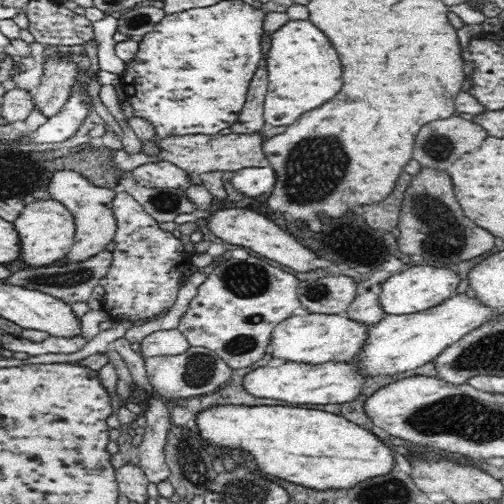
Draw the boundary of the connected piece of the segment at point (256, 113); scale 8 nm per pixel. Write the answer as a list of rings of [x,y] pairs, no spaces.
[[[258,68],[254,74],[254,80],[247,92],[248,98],[239,114],[239,119],[231,126],[232,133],[260,133],[264,132],[265,121],[263,108],[268,86],[268,71],[266,68]]]

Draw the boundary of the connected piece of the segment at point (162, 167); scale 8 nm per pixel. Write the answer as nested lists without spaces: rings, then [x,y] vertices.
[[[168,161],[149,162],[137,166],[132,177],[148,188],[170,190],[173,188],[187,189],[191,184],[189,172]]]

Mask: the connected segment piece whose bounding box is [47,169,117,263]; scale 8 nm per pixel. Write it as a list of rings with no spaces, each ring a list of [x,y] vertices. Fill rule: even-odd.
[[[68,169],[54,172],[47,190],[49,196],[58,200],[72,213],[76,223],[76,232],[72,248],[66,256],[66,263],[80,262],[104,251],[116,232],[116,217],[112,211],[112,202],[117,189],[96,186],[78,171]]]

